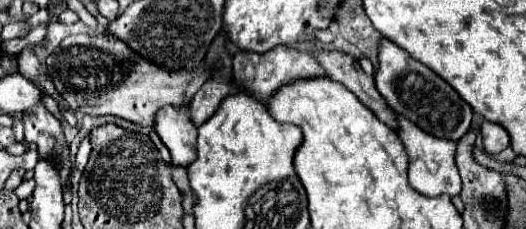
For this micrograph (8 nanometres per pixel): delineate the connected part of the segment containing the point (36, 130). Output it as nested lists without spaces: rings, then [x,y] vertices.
[[[37,104],[31,110],[25,112],[23,118],[25,124],[25,140],[35,142],[39,150],[39,158],[45,158],[45,154],[61,154],[61,188],[63,188],[63,202],[71,202],[71,186],[67,186],[67,178],[71,172],[69,164],[69,146],[63,136],[63,128],[59,120],[43,106]]]

